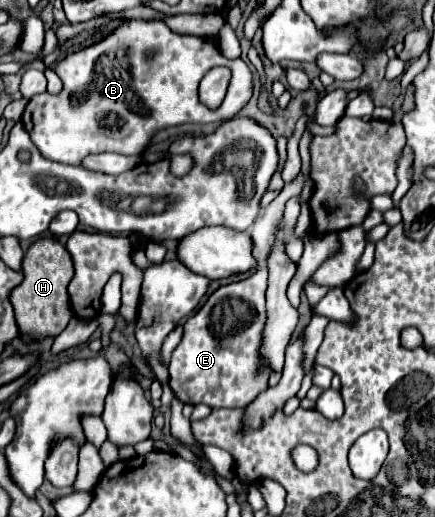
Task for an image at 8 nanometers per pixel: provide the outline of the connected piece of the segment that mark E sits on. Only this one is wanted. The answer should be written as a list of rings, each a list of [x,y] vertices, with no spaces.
[[[299,172],[299,176],[293,182],[287,182],[283,186],[283,190],[279,192],[279,196],[263,210],[261,218],[257,218],[253,222],[253,226],[247,230],[249,236],[255,242],[253,248],[253,256],[257,256],[257,272],[251,274],[247,280],[241,282],[233,282],[227,286],[221,286],[219,290],[215,290],[207,302],[183,324],[183,338],[177,344],[177,348],[171,354],[171,364],[169,364],[169,386],[175,394],[177,400],[181,400],[183,404],[207,404],[211,408],[245,408],[247,404],[251,404],[261,392],[265,392],[267,382],[271,372],[261,372],[261,368],[257,368],[257,360],[261,360],[261,356],[257,356],[257,348],[261,348],[261,328],[265,328],[265,292],[267,292],[267,266],[265,266],[265,258],[269,254],[271,242],[273,242],[273,232],[277,230],[277,222],[283,218],[283,208],[285,202],[291,196],[301,194],[305,184],[305,174]]]

